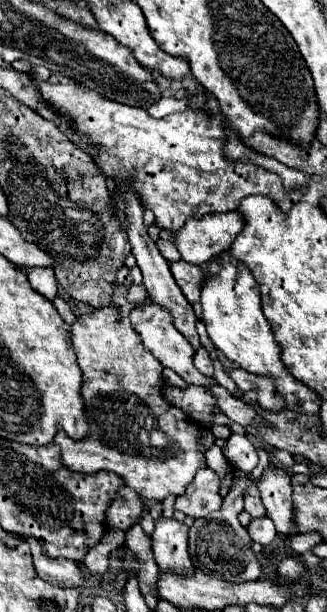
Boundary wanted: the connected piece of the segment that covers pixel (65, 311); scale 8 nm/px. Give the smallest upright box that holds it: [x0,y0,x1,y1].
[53,297,77,325]

